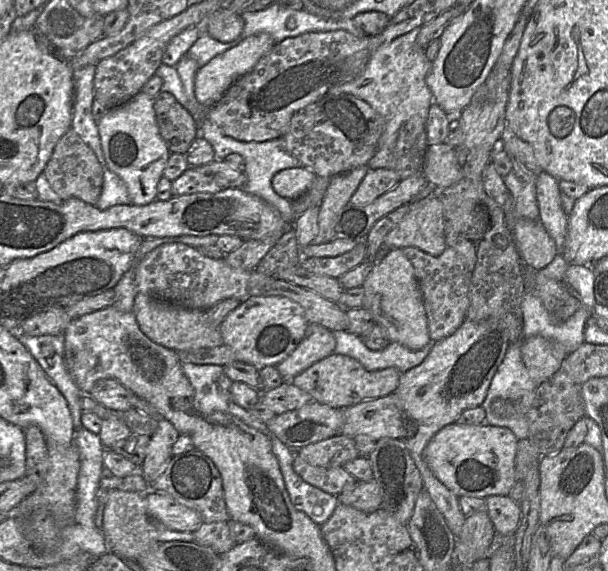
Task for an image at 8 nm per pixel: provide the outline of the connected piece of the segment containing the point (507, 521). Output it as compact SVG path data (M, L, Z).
M492 495L485 500L497 534L513 538L521 518L519 505L508 495Z

